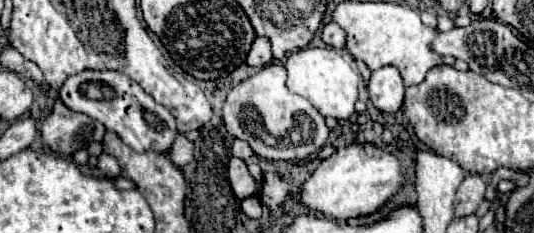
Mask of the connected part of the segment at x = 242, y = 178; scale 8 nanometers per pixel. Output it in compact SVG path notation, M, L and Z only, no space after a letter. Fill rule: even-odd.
M231 157L231 159L229 159L227 179L229 179L229 183L231 183L233 193L235 193L239 199L247 199L247 197L257 195L257 185L255 185L253 177L249 175L247 165L245 165L243 159L237 159L237 157Z

